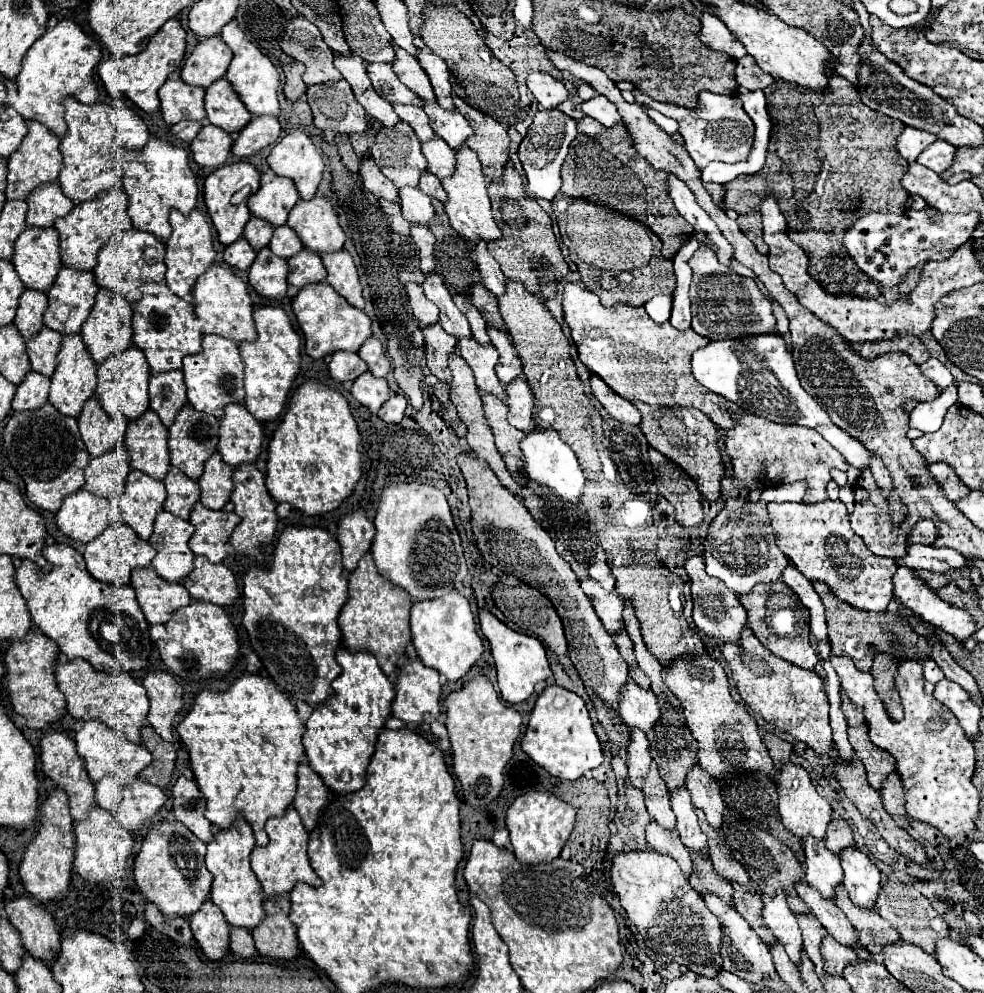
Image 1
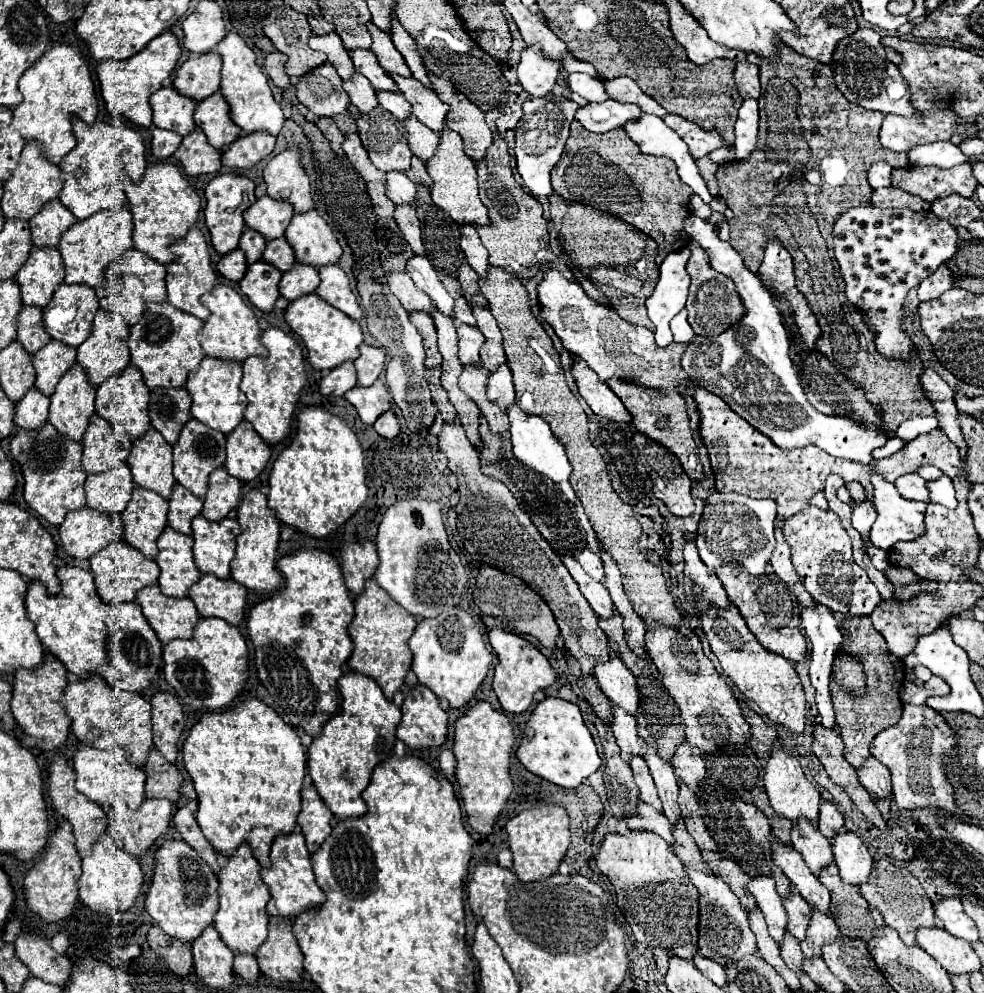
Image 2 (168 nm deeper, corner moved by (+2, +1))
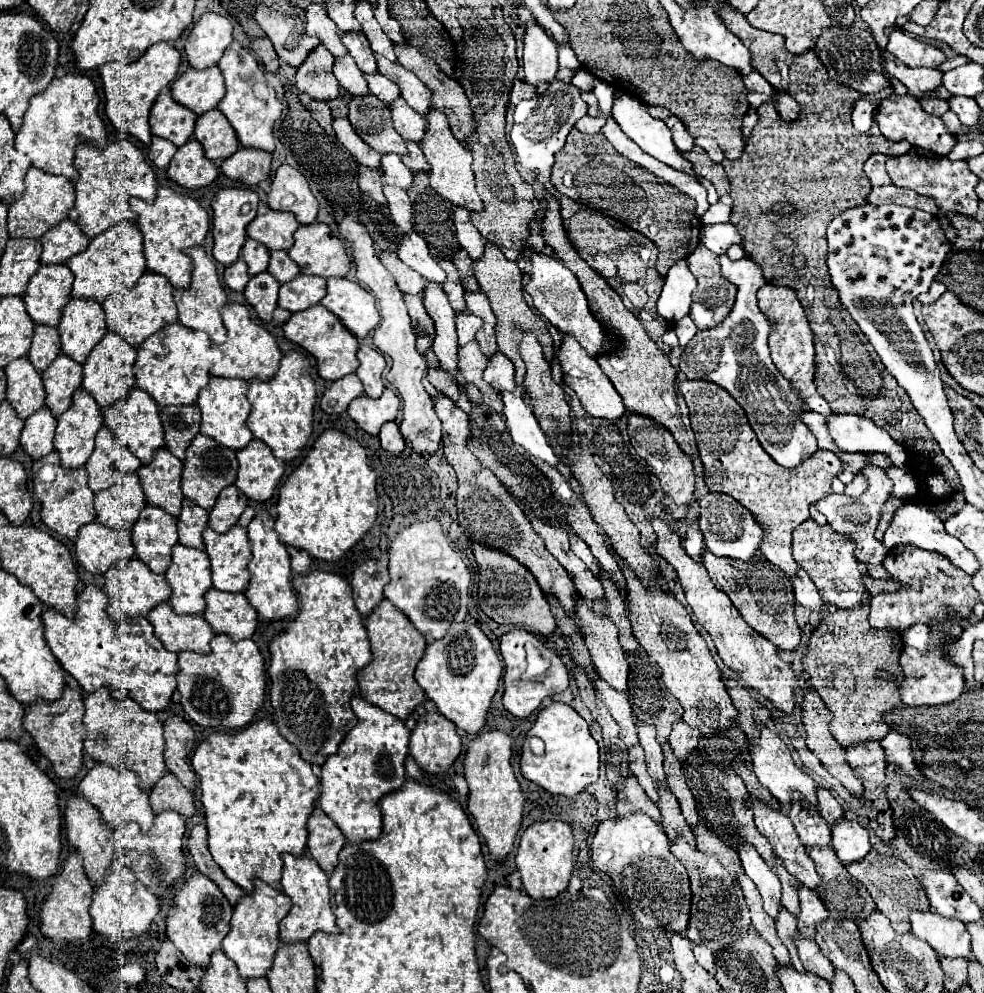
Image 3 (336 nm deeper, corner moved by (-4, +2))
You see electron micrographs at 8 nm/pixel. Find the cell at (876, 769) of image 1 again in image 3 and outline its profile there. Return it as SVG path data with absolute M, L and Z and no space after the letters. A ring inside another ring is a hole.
M868 605L862 609L834 611L822 619L808 641L808 653L804 657L804 669L810 675L810 685L832 711L832 735L838 745L848 747L864 741L880 741L890 725L884 721L884 713L896 709L900 699L900 653L904 649L902 637L890 629L874 629L868 623ZM838 673L846 673L846 681L838 681ZM876 673L888 673L890 679L878 679Z

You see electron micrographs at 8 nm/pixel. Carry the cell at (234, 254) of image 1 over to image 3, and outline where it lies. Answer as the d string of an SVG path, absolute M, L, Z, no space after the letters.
M240 257L236 263L228 265L226 271L224 271L224 283L234 289L234 291L244 291L246 283L250 281L250 273L248 273L248 267L244 263L244 259Z

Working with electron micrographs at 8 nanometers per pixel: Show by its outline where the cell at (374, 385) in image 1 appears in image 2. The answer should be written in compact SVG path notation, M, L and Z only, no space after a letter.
M376 380L374 386L368 386L368 388L356 386L348 390L344 398L356 408L364 424L374 424L380 414L390 410L390 396L382 380Z

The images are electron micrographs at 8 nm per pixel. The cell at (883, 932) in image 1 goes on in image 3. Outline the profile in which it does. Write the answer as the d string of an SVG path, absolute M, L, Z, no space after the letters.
M832 847L830 849L810 849L808 855L814 859L816 871L822 877L822 885L816 889L816 893L822 899L822 903L826 905L826 909L830 911L830 917L834 917L834 919L848 917L848 919L852 919L852 921L858 923L858 921L862 921L862 917L868 917L870 913L876 911L876 903L872 901L870 893L838 861L838 857L836 857L836 853L834 853Z

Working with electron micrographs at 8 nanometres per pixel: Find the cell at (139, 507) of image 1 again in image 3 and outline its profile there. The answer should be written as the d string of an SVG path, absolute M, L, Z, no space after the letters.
M146 503L132 527L136 557L144 561L152 571L164 573L170 565L170 549L176 541L176 517L166 513L162 507Z

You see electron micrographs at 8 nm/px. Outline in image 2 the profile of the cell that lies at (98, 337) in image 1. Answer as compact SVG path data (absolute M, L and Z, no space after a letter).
M98 310L90 338L78 346L78 364L84 368L86 378L92 386L98 388L102 382L120 374L120 370L124 370L126 366L130 366L126 340L128 340L128 326L118 316L112 316L106 310Z

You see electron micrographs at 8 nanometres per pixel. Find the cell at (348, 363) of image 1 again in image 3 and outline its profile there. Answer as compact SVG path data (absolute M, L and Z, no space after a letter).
M350 373L342 379L332 381L326 387L326 391L322 395L322 401L320 401L320 407L326 413L342 413L342 411L346 411L350 401L360 397L360 395L364 395L362 381L356 377L356 373Z

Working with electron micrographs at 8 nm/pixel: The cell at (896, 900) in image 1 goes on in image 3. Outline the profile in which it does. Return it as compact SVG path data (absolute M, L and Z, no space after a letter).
M872 849L870 855L866 857L866 861L860 861L858 865L850 865L848 871L852 877L856 877L866 887L866 891L872 895L876 907L890 919L890 923L898 935L908 933L908 929L910 929L908 915L912 911L922 911L922 913L930 911L930 901L926 899L926 891L924 891L922 883L916 879L912 869L896 857L880 855L876 849Z

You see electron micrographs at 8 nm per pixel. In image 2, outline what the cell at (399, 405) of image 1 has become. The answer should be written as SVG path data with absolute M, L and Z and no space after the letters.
M384 412L376 422L374 422L374 430L386 438L386 440L394 440L400 434L400 426L398 426L398 418L394 416L394 412Z

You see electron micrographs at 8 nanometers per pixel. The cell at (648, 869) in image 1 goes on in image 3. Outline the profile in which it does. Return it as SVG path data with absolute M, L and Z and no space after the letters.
M644 813L602 821L592 841L592 861L612 879L616 895L626 901L644 931L662 931L668 937L686 935L692 903L690 879L684 865L672 855L662 825Z

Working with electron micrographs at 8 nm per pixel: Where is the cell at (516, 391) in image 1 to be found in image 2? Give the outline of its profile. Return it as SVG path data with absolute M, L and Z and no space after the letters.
M504 364L504 366L498 366L498 370L494 370L488 378L488 398L498 404L502 410L506 410L508 406L512 406L516 400L514 400L514 384L512 384L512 374L510 374L510 368Z

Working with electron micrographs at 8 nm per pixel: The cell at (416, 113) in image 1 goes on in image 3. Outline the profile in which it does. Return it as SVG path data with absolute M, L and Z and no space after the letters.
M376 73L376 75L364 75L366 81L368 81L368 87L370 87L370 93L374 93L380 101L392 105L398 97L400 97L400 87L394 85L394 81L386 79L384 75Z

